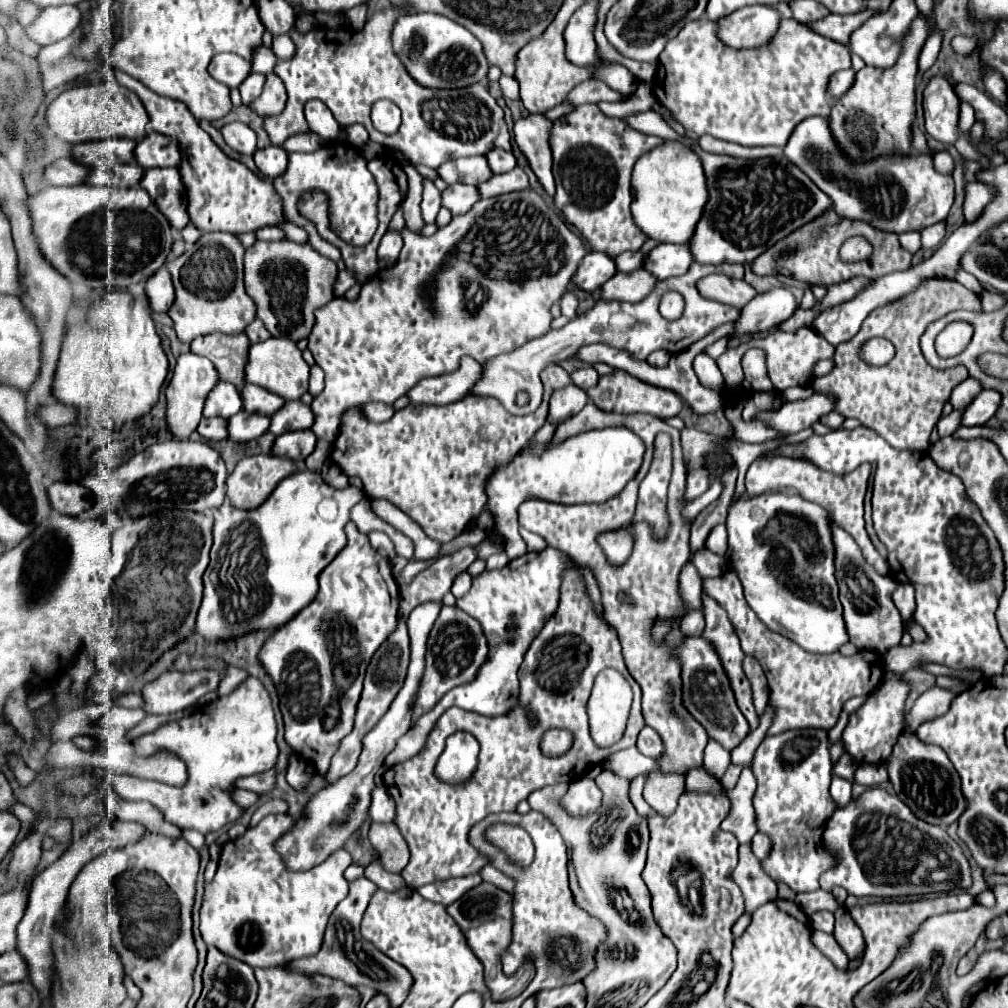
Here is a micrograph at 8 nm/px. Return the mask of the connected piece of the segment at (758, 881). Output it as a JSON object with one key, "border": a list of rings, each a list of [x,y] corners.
{"border":[[[750,844],[739,847],[739,860],[732,879],[746,898],[746,912],[754,912],[758,906],[777,899],[776,883],[762,870]]]}

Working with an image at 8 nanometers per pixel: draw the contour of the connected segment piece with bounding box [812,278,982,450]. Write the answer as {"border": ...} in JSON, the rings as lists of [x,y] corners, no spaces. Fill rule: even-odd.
{"border":[[[930,278],[926,280],[918,290],[914,290],[912,294],[908,294],[906,298],[898,300],[898,302],[892,302],[890,306],[880,306],[876,308],[862,324],[860,332],[840,344],[836,348],[836,354],[834,354],[834,370],[828,374],[828,376],[822,376],[822,378],[816,378],[812,388],[814,390],[822,390],[822,392],[830,392],[838,398],[838,404],[836,404],[836,412],[844,414],[846,418],[856,418],[862,422],[862,426],[878,432],[890,446],[898,448],[898,450],[928,450],[930,448],[930,432],[932,428],[936,426],[940,414],[942,414],[942,406],[944,402],[950,398],[950,392],[954,390],[954,386],[958,386],[962,380],[968,378],[968,370],[966,366],[956,366],[956,368],[948,368],[948,370],[936,370],[932,368],[926,360],[924,360],[924,354],[920,350],[920,336],[926,332],[926,326],[954,310],[970,310],[970,312],[982,312],[982,306],[980,306],[980,298],[978,294],[970,292],[968,288],[964,288],[962,284],[958,284],[956,280],[946,280],[946,278]],[[870,338],[886,338],[894,344],[896,348],[896,356],[884,364],[884,366],[878,366],[878,370],[874,366],[870,366],[868,362],[864,362],[860,358],[860,346],[870,340]]]}

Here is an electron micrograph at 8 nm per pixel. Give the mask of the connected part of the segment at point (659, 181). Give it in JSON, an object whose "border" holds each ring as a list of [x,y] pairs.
{"border":[[[664,142],[650,150],[632,170],[632,216],[638,228],[658,242],[682,244],[696,230],[702,206],[706,206],[706,176],[698,154],[680,142]]]}

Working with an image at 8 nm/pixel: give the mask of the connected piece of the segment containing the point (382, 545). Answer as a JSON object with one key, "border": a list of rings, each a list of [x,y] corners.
{"border":[[[370,532],[370,544],[384,556],[384,558],[394,558],[396,556],[396,550],[394,550],[394,544],[390,542],[390,538],[386,538],[386,534],[380,534],[380,532]]]}

